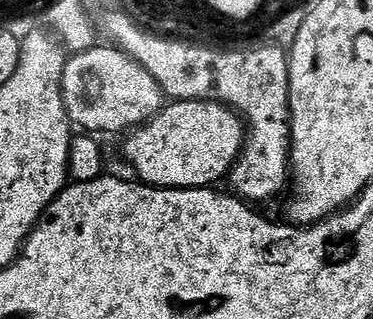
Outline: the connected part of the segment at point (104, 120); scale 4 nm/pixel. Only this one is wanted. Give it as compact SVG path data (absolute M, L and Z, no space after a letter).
M97 43L92 49L74 53L63 71L63 103L70 122L90 135L121 133L150 121L163 107L159 83L135 59L112 44Z

